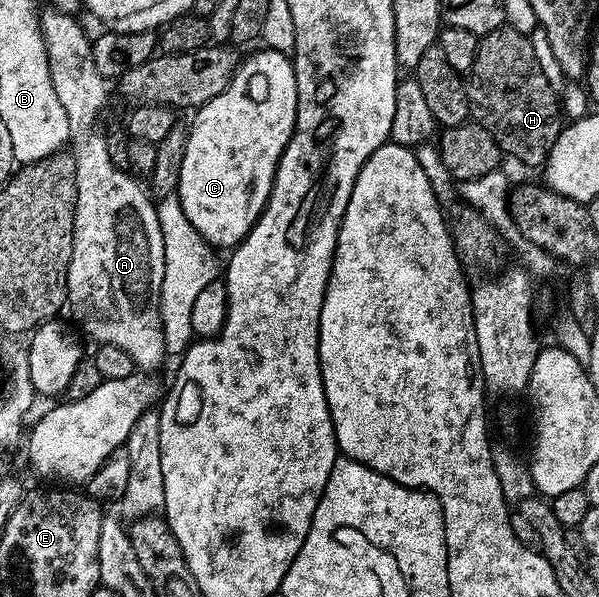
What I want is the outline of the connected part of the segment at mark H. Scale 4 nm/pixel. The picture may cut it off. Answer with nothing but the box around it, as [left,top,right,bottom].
[465,23,565,167]

